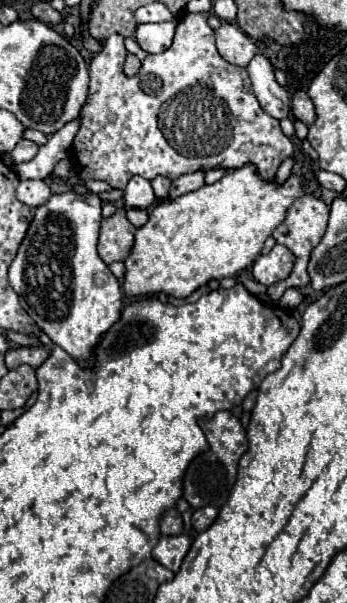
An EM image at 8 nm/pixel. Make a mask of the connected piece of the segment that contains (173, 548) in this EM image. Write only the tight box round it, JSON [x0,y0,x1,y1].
[152,536,190,572]

